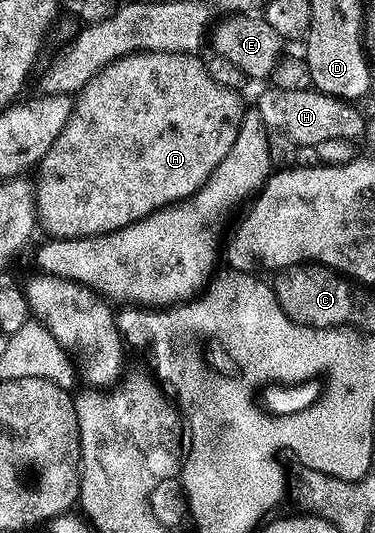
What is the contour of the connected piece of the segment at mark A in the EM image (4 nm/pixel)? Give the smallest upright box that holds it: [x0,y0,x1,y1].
[33,51,246,241]

